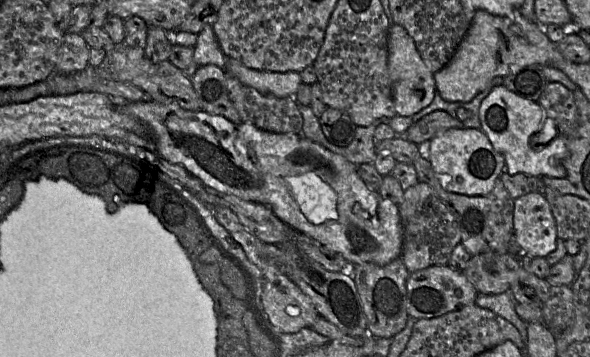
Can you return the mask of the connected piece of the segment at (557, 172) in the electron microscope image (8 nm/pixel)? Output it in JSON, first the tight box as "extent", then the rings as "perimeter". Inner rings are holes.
{"extent":[479,85,567,177],"perimeter":[[[504,85],[495,86],[482,101],[479,109],[481,130],[494,150],[504,156],[504,172],[510,175],[523,173],[536,177],[566,177],[564,160],[567,156],[567,139],[558,131],[557,136],[548,142],[542,131],[547,118],[546,111],[538,102],[524,99]]]}

